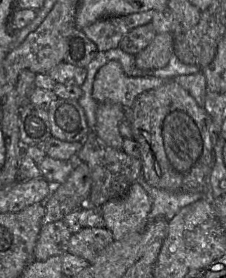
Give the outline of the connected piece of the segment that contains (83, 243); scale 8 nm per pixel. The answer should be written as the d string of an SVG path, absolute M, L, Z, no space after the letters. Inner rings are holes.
M84 227L71 235L68 253L92 261L106 246L114 241L111 231L103 227Z

